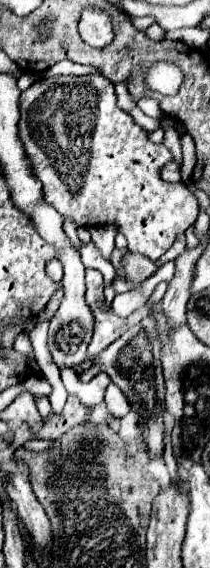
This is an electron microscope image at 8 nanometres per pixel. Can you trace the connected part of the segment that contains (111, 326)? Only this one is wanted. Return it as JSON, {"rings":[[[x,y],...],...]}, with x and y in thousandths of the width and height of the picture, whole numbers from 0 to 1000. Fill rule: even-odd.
{"rings":[[[410,474],[410,505],[410,530],[457,558],[448,593],[429,604],[429,629],[448,629],[476,625],[524,604],[543,604],[610,579],[610,569],[600,562],[557,556],[505,532],[490,486],[457,474]]]}

